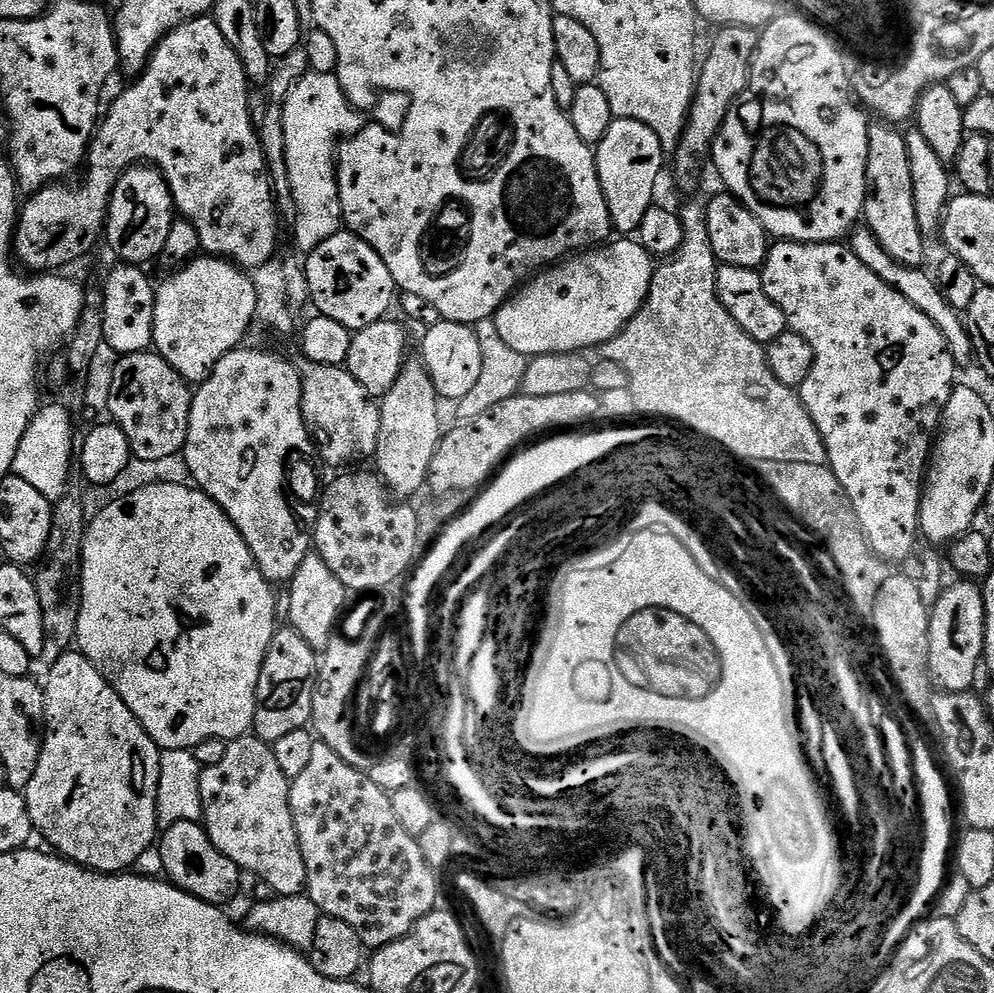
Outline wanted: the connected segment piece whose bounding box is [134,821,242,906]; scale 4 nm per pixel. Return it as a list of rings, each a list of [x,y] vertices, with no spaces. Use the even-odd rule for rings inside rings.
[[[182,821],[177,825],[163,829],[158,840],[158,847],[147,848],[134,865],[135,871],[141,876],[159,877],[161,873],[176,887],[189,892],[194,898],[198,898],[207,904],[223,906],[238,894],[240,885],[241,868],[208,837],[208,831],[203,823],[194,821]],[[160,844],[160,852],[158,850]],[[164,868],[164,872],[162,871]]]

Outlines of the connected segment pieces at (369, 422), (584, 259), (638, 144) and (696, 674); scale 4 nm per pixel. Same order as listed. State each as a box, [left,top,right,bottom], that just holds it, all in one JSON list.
[[298,361,381,466],[494,239,654,358],[594,119,666,234],[616,612,721,700]]

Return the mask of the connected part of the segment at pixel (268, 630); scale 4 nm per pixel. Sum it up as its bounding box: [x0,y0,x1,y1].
[76,484,278,750]

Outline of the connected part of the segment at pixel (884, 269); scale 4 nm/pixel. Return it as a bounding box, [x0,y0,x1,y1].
[850,226,973,366]

